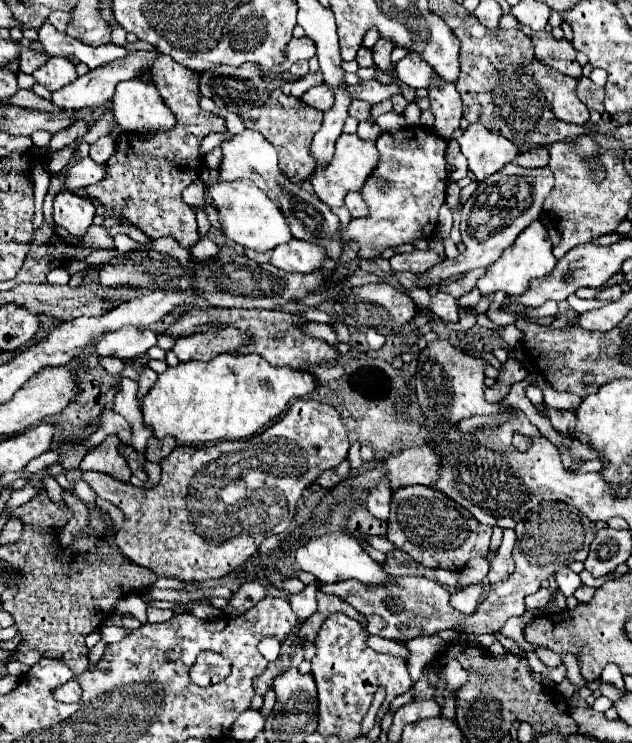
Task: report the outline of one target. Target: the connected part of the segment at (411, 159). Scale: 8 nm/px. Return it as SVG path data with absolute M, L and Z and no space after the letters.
M409 128L395 134L381 134L377 138L377 148L381 154L379 168L363 188L371 216L351 220L349 226L339 232L345 244L349 236L361 244L359 258L373 258L383 248L413 242L415 238L429 238L437 228L437 210L445 202L449 182L445 162L447 142L443 142L435 132L431 134L423 128Z

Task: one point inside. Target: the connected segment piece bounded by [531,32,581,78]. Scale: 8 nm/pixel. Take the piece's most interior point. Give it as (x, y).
(559, 54)

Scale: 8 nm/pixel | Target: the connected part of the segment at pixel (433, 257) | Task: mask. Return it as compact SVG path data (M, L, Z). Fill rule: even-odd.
M413 250L411 254L395 254L391 258L391 268L397 272L403 272L403 270L409 270L409 272L415 272L415 274L423 274L427 272L429 268L433 268L435 264L443 262L447 256L439 256L435 250Z

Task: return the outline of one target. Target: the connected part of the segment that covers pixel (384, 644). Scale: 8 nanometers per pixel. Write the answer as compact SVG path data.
M367 636L367 646L375 648L375 652L383 652L383 654L393 654L393 656L401 656L401 658L409 658L409 650L393 640L381 638L381 636Z

